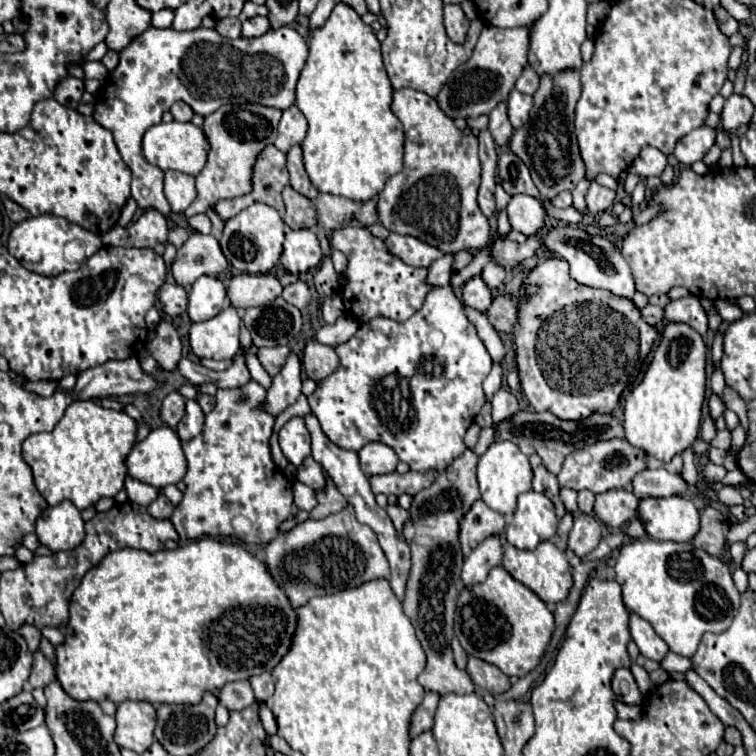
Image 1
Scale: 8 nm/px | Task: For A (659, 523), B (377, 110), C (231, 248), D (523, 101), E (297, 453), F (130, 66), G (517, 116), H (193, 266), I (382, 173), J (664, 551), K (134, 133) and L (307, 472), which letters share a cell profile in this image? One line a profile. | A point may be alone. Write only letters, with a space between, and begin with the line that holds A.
A
B I
C
D G
E
F K
H
J
L

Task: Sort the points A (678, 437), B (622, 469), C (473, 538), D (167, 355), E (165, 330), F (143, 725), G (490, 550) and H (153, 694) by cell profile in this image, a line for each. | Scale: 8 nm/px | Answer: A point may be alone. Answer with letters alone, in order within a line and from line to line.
A
B
C
D E
F
G
H

